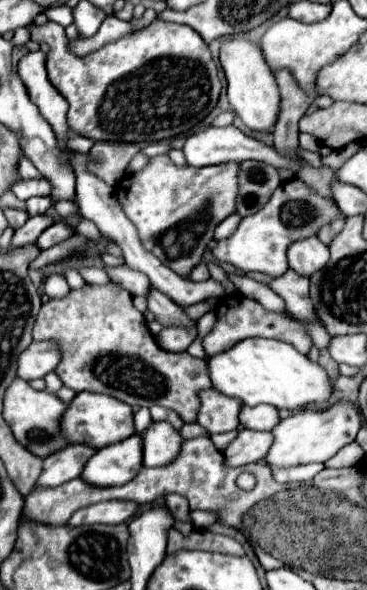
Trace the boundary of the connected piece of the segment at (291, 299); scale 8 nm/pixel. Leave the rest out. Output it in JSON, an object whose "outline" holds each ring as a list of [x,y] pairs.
{"outline":[[[289,269],[283,277],[273,279],[269,283],[269,287],[279,297],[283,297],[283,301],[287,305],[287,311],[293,317],[299,317],[301,321],[311,321],[311,323],[321,325],[319,317],[315,317],[315,307],[313,307],[313,301],[309,297],[309,279],[307,277],[301,277],[297,273],[293,273],[293,269]]]}

